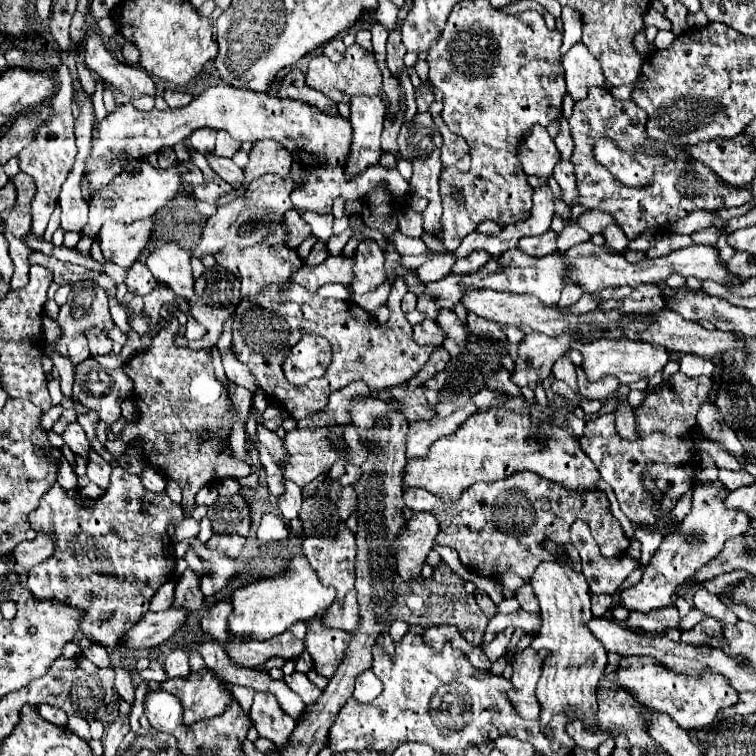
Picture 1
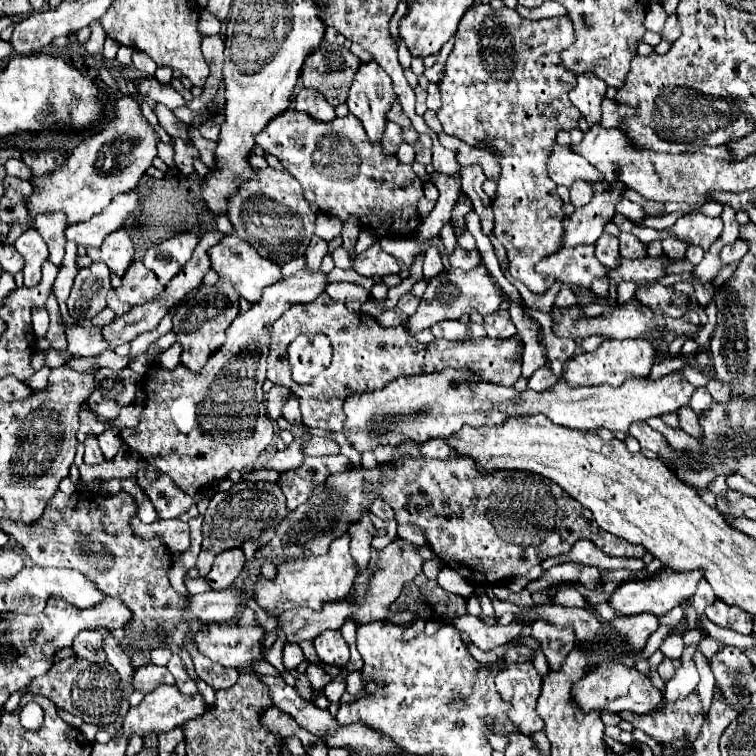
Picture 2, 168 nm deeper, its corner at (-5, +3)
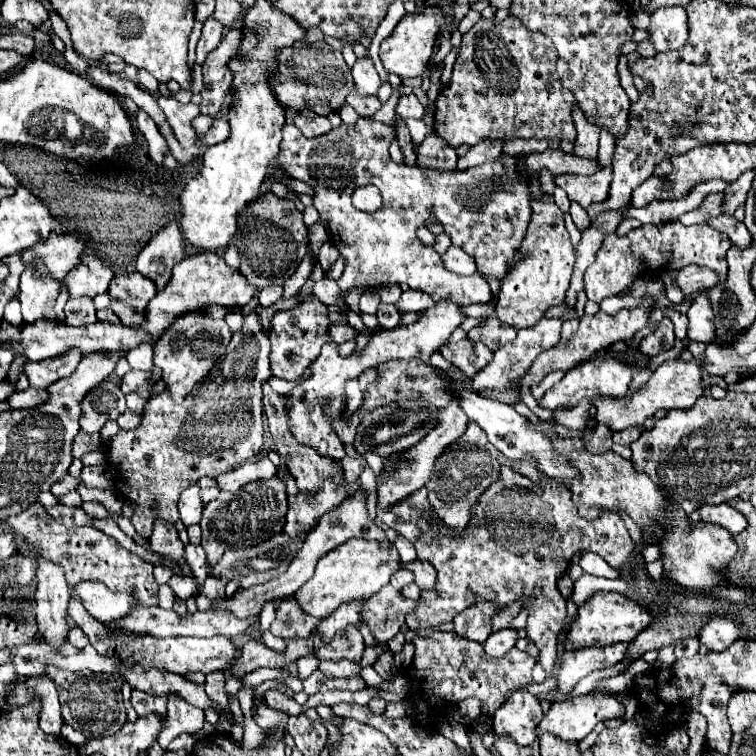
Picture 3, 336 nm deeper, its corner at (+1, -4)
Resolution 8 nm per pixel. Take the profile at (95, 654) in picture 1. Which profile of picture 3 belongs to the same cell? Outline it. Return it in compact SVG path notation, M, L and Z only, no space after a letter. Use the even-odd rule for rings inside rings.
M73 627L73 629L69 631L69 635L67 635L67 641L69 641L73 647L83 649L83 647L89 643L89 637L87 637L79 627Z

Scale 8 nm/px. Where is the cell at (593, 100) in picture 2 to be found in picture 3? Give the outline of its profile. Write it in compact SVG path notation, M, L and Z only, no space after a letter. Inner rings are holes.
M573 105L573 123L575 123L575 129L577 129L573 153L581 155L581 157L597 157L599 125L589 121L579 105Z

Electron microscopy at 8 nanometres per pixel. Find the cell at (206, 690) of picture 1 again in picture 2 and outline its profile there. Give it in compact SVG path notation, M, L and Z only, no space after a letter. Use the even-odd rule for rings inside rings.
M159 686L155 692L149 692L145 694L143 702L135 708L131 708L127 712L127 716L123 718L123 726L121 730L117 732L117 736L123 736L123 738L131 738L131 734L137 734L137 736L147 736L147 734L161 734L161 732L169 732L173 728L179 728L183 726L187 720L191 718L197 718L205 712L205 700L201 694L197 696L183 696L175 686Z

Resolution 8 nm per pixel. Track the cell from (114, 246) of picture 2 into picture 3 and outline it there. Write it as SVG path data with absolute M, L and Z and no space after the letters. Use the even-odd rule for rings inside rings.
M85 253L81 255L81 263L73 271L69 271L63 285L69 289L71 297L81 295L95 297L99 293L107 293L111 279L113 279L111 265L107 265L105 259L93 253Z

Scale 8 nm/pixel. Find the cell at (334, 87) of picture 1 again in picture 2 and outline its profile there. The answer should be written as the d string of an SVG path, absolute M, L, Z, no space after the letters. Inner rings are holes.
M323 40L323 44L307 56L301 70L301 82L305 88L319 90L331 106L337 106L347 100L351 80L359 66L361 60L347 48Z

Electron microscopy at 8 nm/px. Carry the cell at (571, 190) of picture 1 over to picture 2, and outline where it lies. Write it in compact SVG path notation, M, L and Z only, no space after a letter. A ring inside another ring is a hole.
M577 182L577 184L571 188L571 204L573 204L575 208L579 208L579 206L583 206L583 204L589 204L591 196L593 196L593 188L591 188L589 184L585 184L585 182Z

